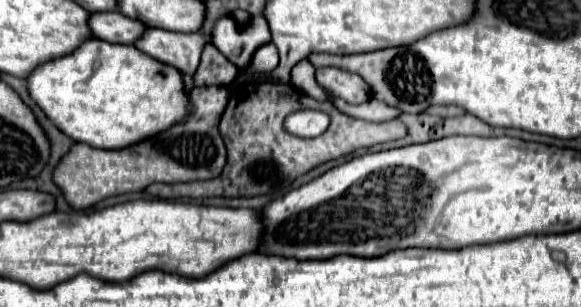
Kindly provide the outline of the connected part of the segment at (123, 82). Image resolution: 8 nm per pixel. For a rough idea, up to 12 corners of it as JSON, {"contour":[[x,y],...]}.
{"contour":[[85,39],[37,65],[59,131],[121,149],[189,111],[177,69]]}

